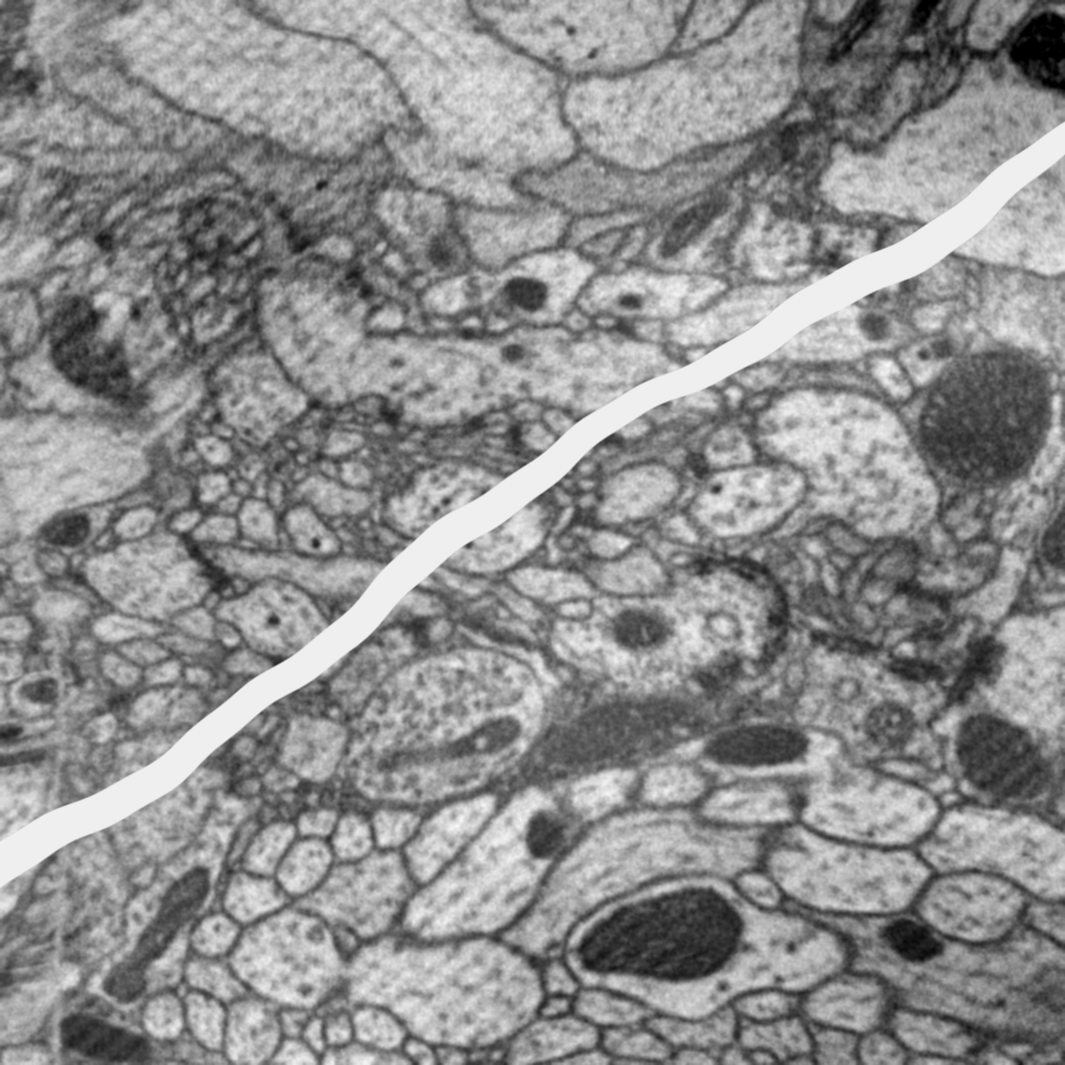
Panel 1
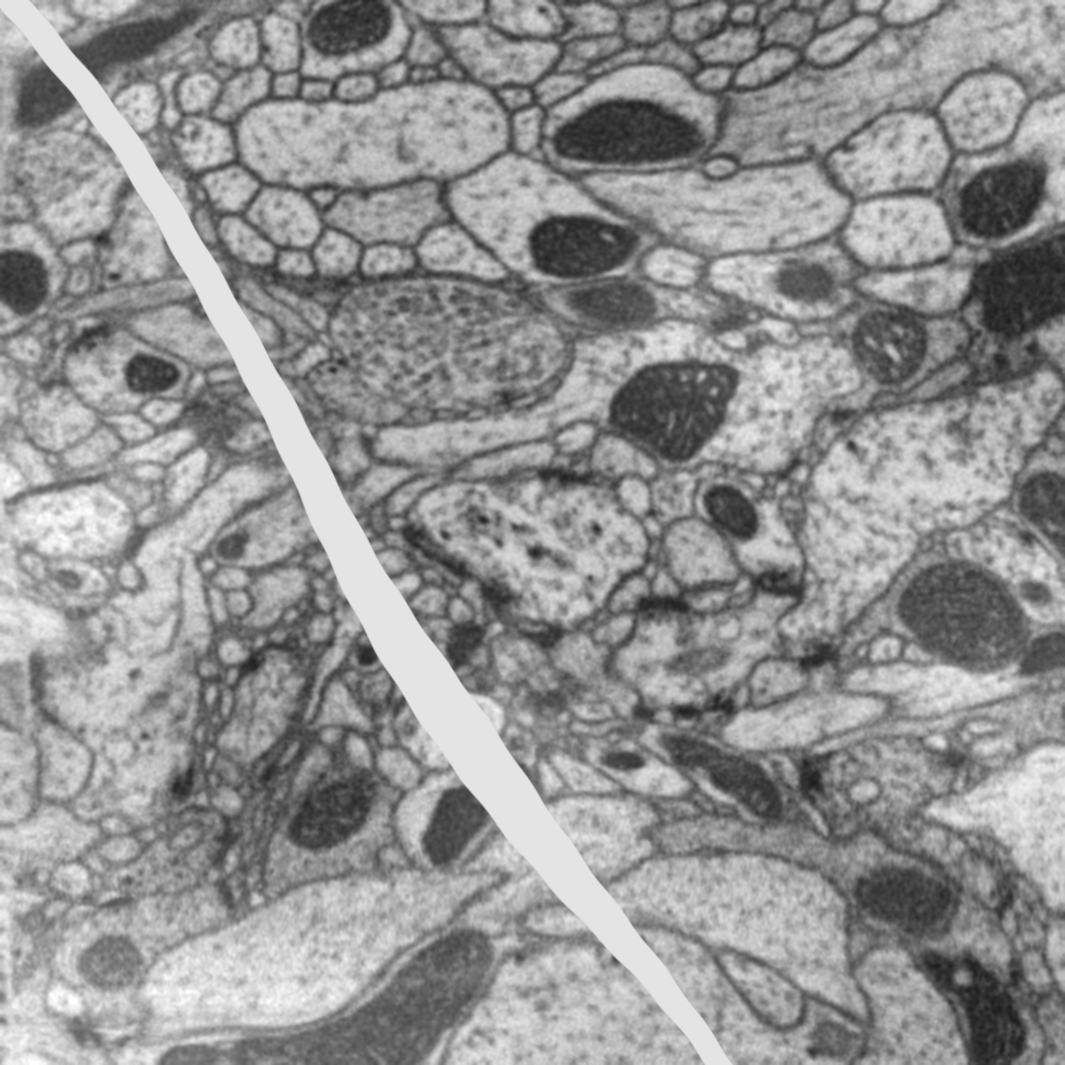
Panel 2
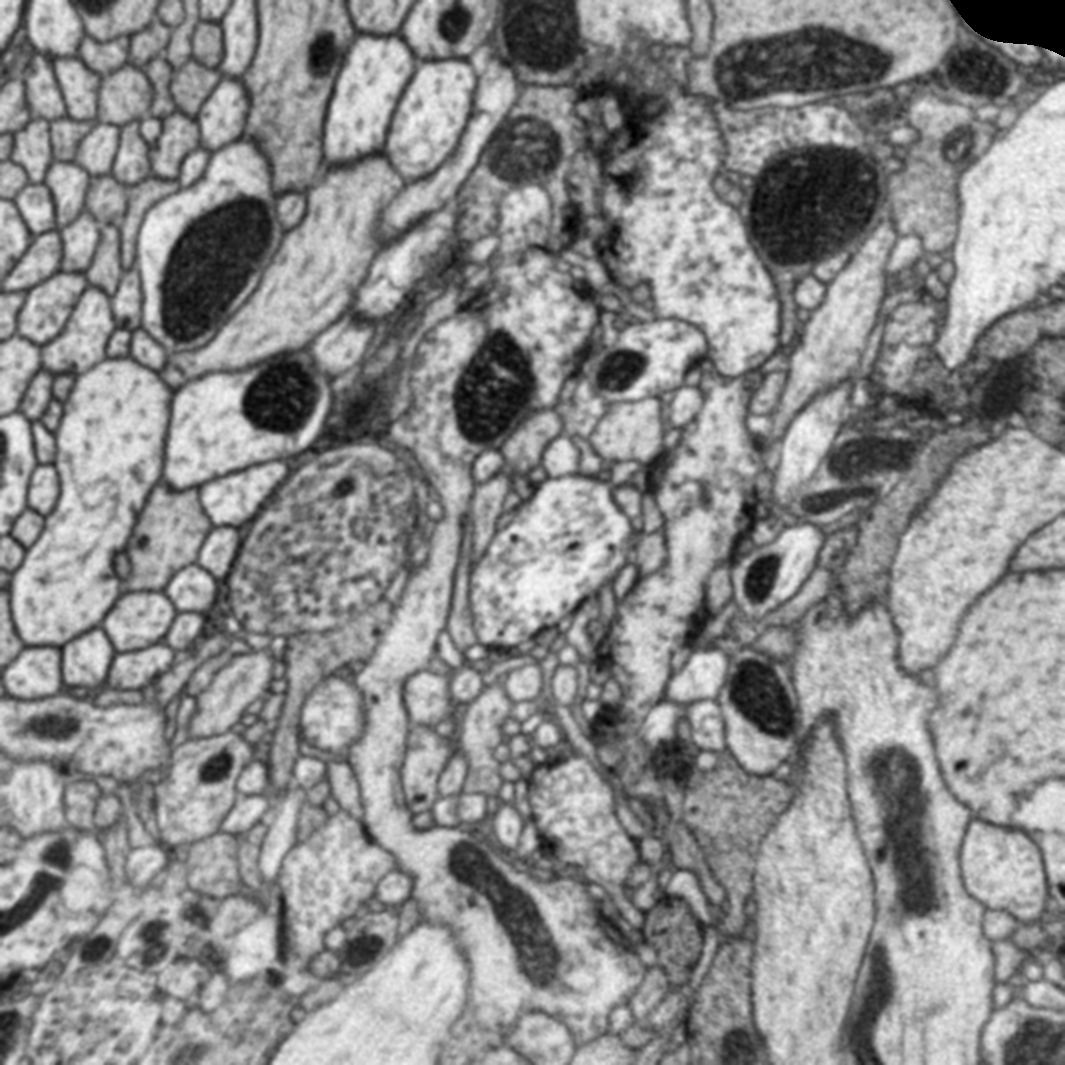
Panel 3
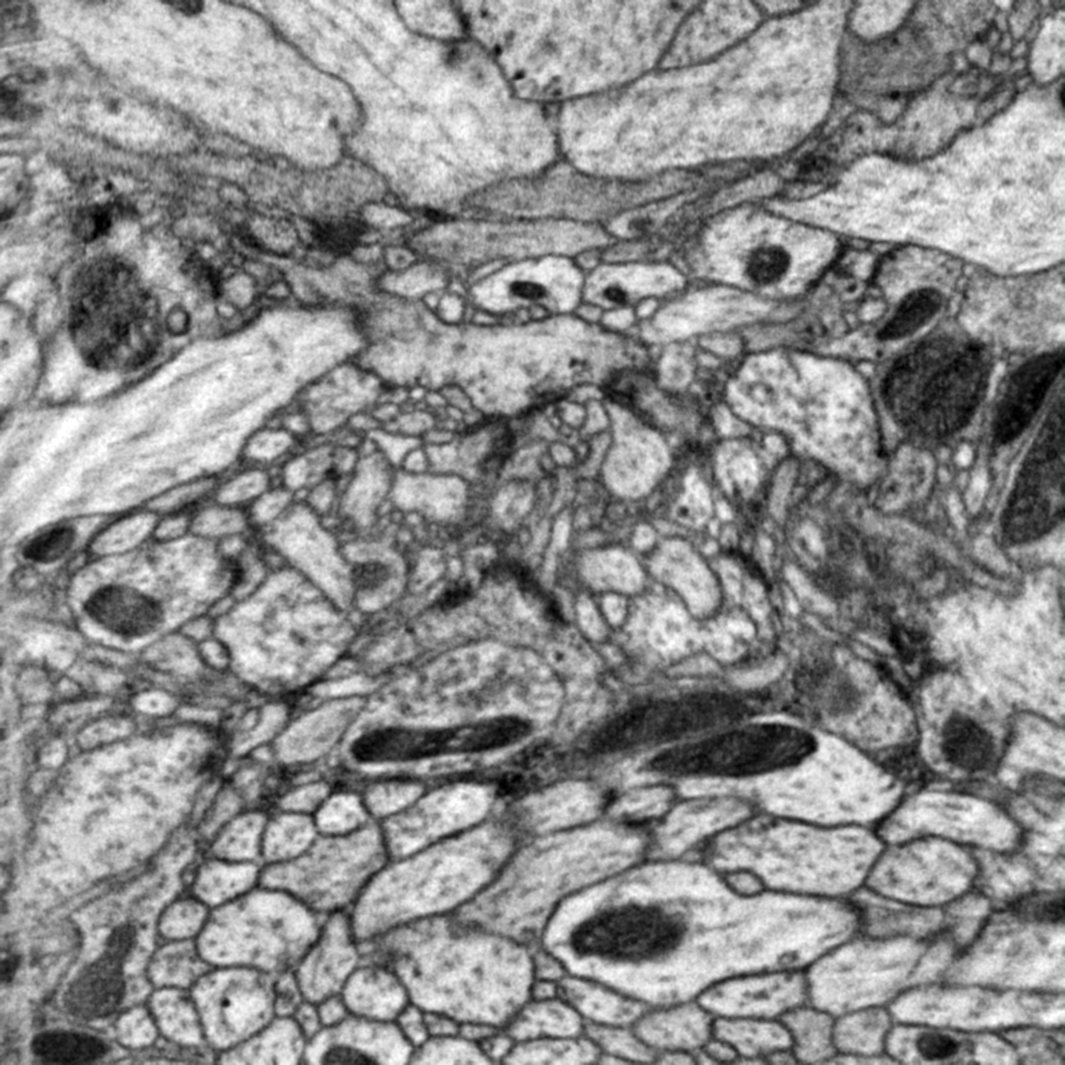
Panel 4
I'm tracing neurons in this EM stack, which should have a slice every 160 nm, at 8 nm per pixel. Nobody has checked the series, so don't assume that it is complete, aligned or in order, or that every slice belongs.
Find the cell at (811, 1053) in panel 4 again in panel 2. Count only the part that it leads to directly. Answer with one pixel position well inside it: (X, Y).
(791, 27)

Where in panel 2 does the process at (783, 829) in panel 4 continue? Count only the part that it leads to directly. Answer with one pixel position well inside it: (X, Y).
(901, 150)

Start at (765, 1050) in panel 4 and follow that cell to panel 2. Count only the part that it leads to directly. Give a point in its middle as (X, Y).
(734, 45)

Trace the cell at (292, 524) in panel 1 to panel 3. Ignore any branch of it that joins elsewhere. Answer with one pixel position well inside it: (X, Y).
(427, 700)

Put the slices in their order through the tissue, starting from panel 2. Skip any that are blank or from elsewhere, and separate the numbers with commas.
2, 3, 1, 4

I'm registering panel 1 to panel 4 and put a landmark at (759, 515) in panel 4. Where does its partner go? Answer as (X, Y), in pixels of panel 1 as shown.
(765, 536)

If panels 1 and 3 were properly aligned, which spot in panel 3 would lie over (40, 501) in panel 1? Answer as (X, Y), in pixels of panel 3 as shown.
(383, 979)

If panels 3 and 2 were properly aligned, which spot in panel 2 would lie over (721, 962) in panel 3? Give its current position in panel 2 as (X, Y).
(191, 909)

